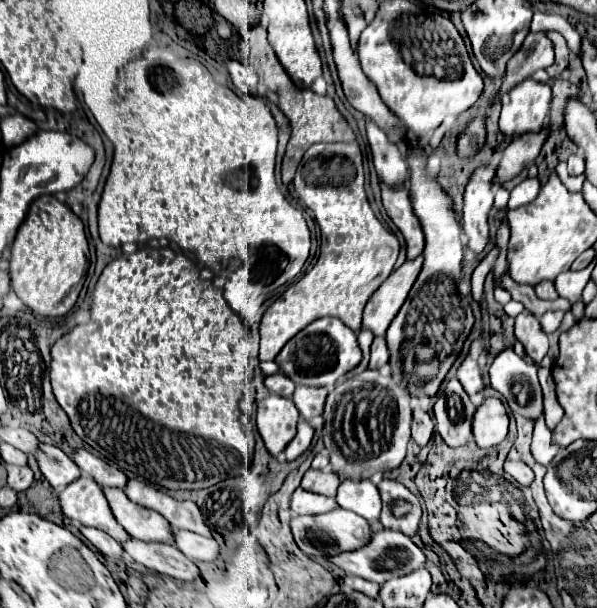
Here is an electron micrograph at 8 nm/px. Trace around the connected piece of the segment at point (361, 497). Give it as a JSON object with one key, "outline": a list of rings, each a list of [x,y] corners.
{"outline":[[[371,479],[343,481],[339,485],[337,503],[343,509],[349,509],[349,511],[365,517],[369,523],[375,523],[379,519],[379,513],[381,513],[379,489]]]}

